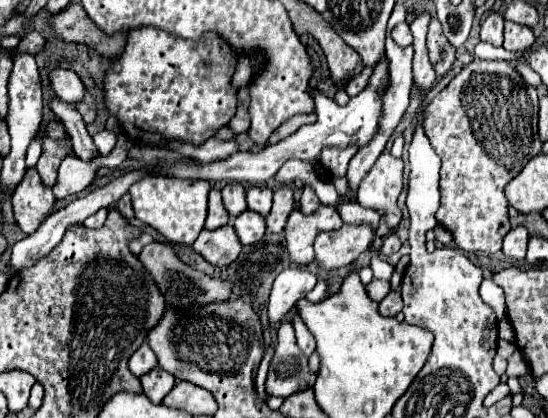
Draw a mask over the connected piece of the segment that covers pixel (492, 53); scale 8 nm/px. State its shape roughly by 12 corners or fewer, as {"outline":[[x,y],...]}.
{"outline":[[478,43],[474,55],[478,59],[510,59],[522,53],[510,53],[504,47]]}

